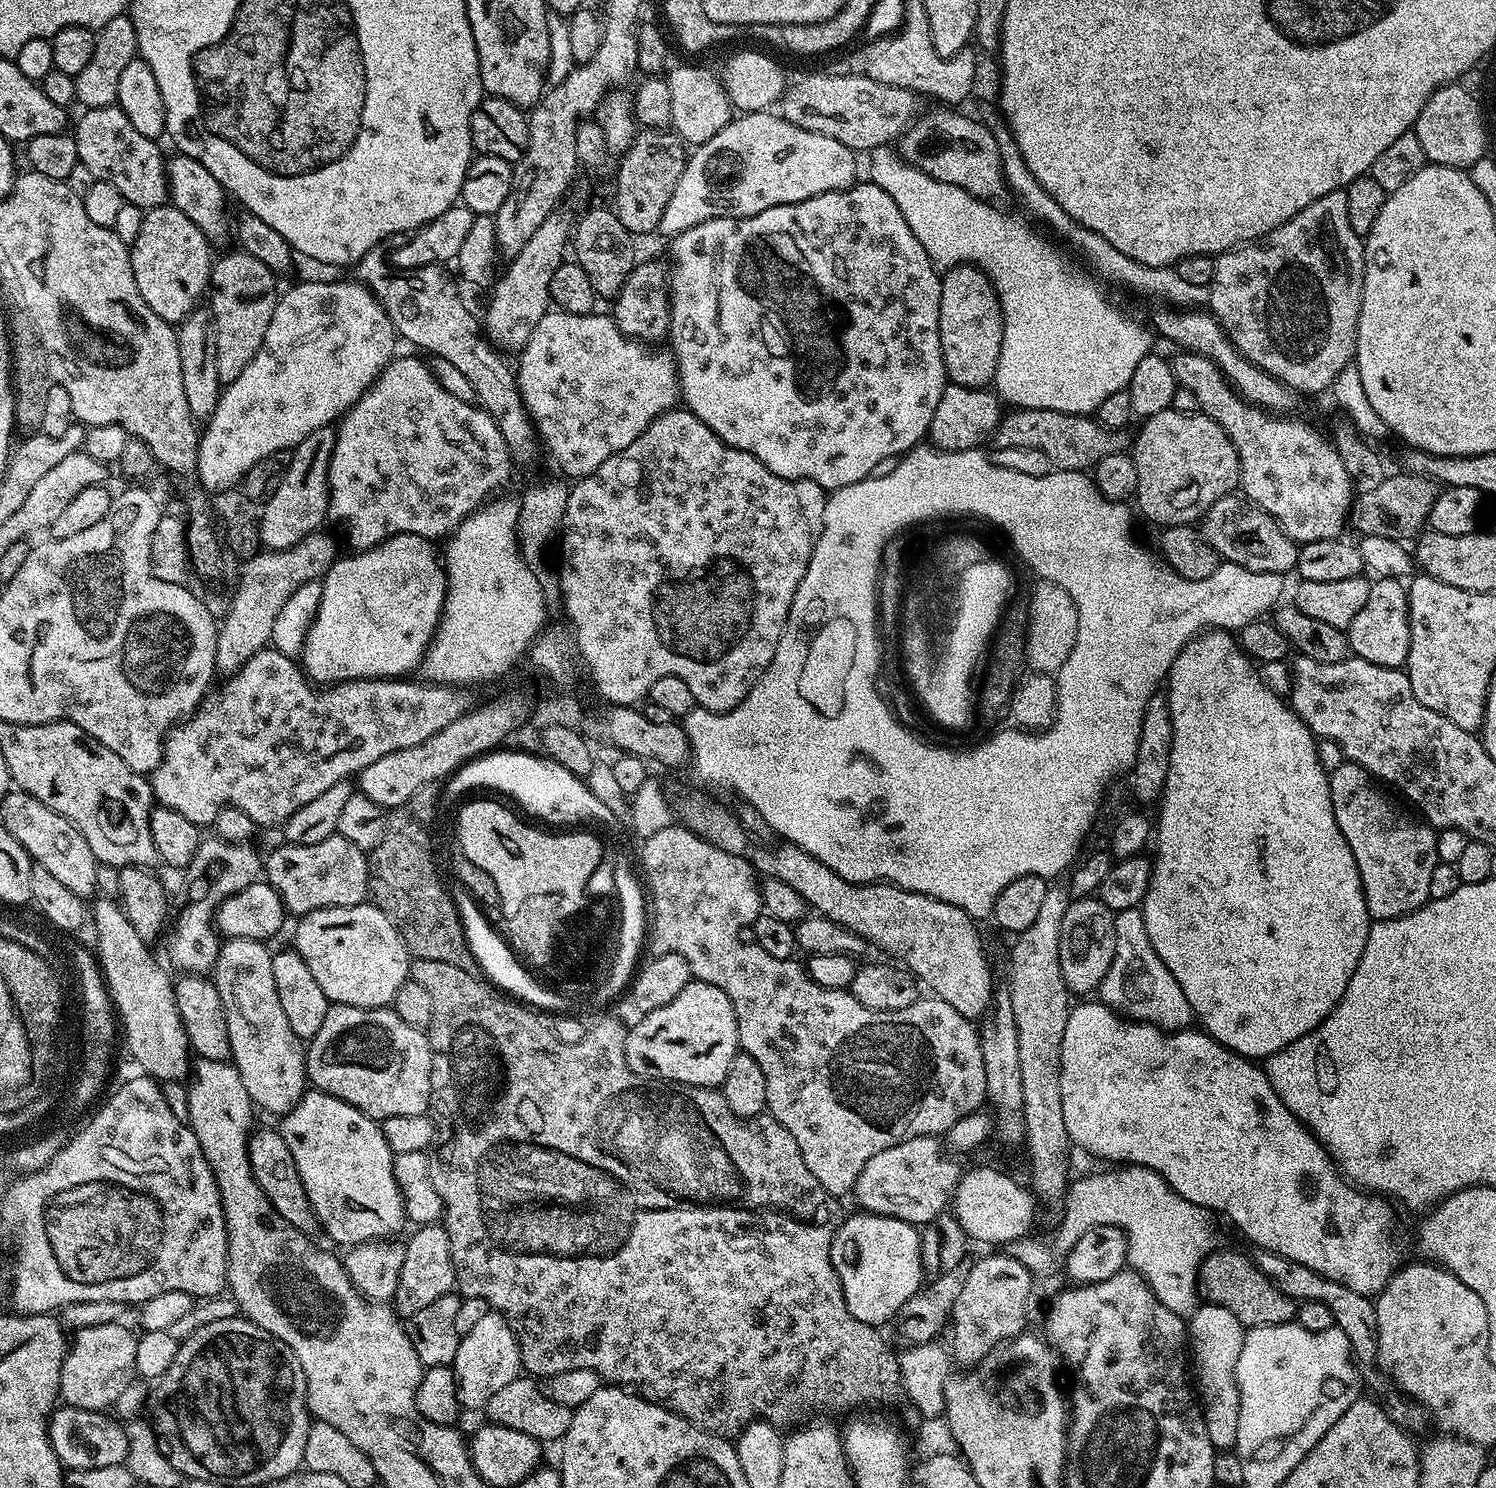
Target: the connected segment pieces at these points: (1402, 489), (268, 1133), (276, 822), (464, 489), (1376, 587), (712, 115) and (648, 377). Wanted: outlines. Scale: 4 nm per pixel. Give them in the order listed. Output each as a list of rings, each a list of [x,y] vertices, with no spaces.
[[[1385,475],[1382,486],[1369,492],[1359,493],[1353,499],[1350,524],[1351,527],[1357,528],[1361,537],[1381,535],[1384,538],[1408,542],[1408,539],[1411,541],[1425,531],[1428,515],[1436,501],[1438,485],[1427,476],[1399,475]]]
[[[275,1127],[253,1131],[248,1138],[248,1157],[252,1167],[252,1176],[258,1182],[262,1194],[274,1206],[274,1210],[294,1230],[303,1232],[305,1236],[312,1238],[321,1231],[320,1221],[316,1219],[314,1210],[306,1198],[306,1190],[302,1186],[302,1178],[298,1178],[298,1166],[294,1166],[294,1154],[290,1154],[290,1146],[281,1138]]]
[[[272,646],[254,654],[254,658],[250,658],[250,662],[243,664],[239,672],[231,673],[225,680],[228,681],[225,682],[224,689],[217,696],[205,695],[199,708],[192,713],[190,718],[177,723],[168,731],[167,736],[164,737],[164,757],[160,759],[156,769],[150,773],[153,801],[161,808],[169,808],[182,814],[182,818],[194,822],[197,826],[215,825],[220,811],[229,807],[250,814],[250,818],[261,829],[279,829],[295,812],[302,810],[302,806],[307,806],[313,798],[318,798],[318,794],[330,790],[330,786],[334,786],[334,782],[342,782],[353,774],[359,774],[366,766],[370,766],[370,762],[378,762],[378,758],[382,758],[382,754],[390,754],[394,750],[402,750],[406,746],[418,746],[422,742],[426,742],[434,733],[450,726],[459,716],[465,716],[474,707],[472,696],[468,693],[471,691],[467,687],[445,686],[431,682],[411,684],[411,679],[408,678],[348,680],[344,684],[319,688],[304,675],[303,667],[293,657],[276,651]]]
[[[400,354],[380,371],[380,377],[373,382],[371,388],[361,394],[356,405],[348,409],[339,421],[336,428],[334,454],[330,458],[328,467],[328,516],[344,523],[344,536],[352,547],[349,549],[356,552],[364,552],[367,548],[381,544],[389,536],[400,534],[418,534],[422,538],[436,542],[439,541],[439,536],[441,538],[451,536],[466,517],[489,503],[490,498],[499,493],[496,491],[511,478],[512,471],[514,471],[512,455],[506,446],[506,438],[502,438],[502,430],[498,430],[492,413],[474,404],[458,402],[454,394],[446,394],[446,390],[442,390],[442,386],[436,381],[436,375],[432,373],[431,367],[425,361],[423,364],[416,356]]]
[[[1373,579],[1370,583],[1370,598],[1366,598],[1366,606],[1358,610],[1354,622],[1346,630],[1348,647],[1352,656],[1361,656],[1366,662],[1374,662],[1378,666],[1403,669],[1410,654],[1410,618],[1408,617],[1408,590],[1399,579]]]
[[[680,64],[669,67],[666,79],[670,86],[670,125],[685,145],[699,146],[710,142],[718,130],[722,130],[734,118],[734,109],[724,89],[723,79],[708,68],[696,64]]]
[[[549,310],[538,322],[529,341],[518,352],[520,368],[515,369],[516,384],[536,429],[537,437],[548,447],[556,464],[565,477],[589,476],[606,458],[626,450],[634,438],[638,438],[664,412],[677,407],[681,399],[680,379],[676,373],[676,357],[671,351],[656,352],[655,347],[645,346],[639,340],[631,340],[618,330],[611,315],[570,314]]]

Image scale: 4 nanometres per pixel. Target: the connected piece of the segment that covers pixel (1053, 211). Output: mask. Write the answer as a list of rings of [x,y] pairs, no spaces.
[[[1000,122],[1000,125],[995,125],[994,131],[1000,157],[1002,158],[1004,179],[1007,187],[1011,191],[1013,188],[1018,195],[1024,196],[1025,206],[1038,219],[1045,220],[1052,228],[1057,228],[1074,247],[1081,248],[1088,255],[1089,262],[1106,279],[1121,280],[1126,287],[1133,288],[1134,291],[1141,292],[1144,296],[1157,296],[1160,302],[1168,306],[1179,306],[1184,310],[1200,310],[1207,305],[1208,288],[1193,286],[1192,283],[1186,282],[1178,275],[1175,267],[1155,268],[1154,266],[1146,266],[1142,262],[1134,262],[1134,258],[1126,258],[1126,254],[1122,254],[1122,250],[1114,250],[1114,246],[1110,246],[1110,242],[1106,242],[1106,238],[1094,234],[1094,230],[1086,230],[1081,224],[1074,222],[1074,218],[1070,218],[1070,214],[1066,214],[1066,210],[1062,210],[1062,206],[1058,206],[1058,202],[1054,202],[1054,198],[1050,198],[1050,194],[1046,194],[1046,190],[1042,190],[1042,186],[1036,181],[1034,174],[1030,174],[1030,170],[1014,142],[1012,132],[1008,129],[1007,123]]]

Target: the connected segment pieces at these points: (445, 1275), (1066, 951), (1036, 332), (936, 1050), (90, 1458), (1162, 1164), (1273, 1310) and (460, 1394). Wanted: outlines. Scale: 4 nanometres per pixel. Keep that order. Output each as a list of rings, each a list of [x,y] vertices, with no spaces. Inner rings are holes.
[[[443,1223],[421,1224],[415,1231],[408,1244],[403,1245],[402,1274],[398,1278],[398,1290],[394,1297],[395,1311],[404,1318],[418,1314],[422,1306],[438,1302],[438,1298],[449,1295],[457,1287],[456,1267],[450,1254],[450,1238]]]
[[[1076,898],[1069,903],[1060,935],[1062,978],[1069,993],[1076,995],[1077,992],[1084,998],[1087,992],[1095,993],[1099,989],[1102,978],[1106,978],[1106,970],[1110,970],[1110,962],[1114,962],[1118,943],[1116,920],[1113,912],[1098,898]]]
[[[891,147],[873,148],[868,158],[867,179],[894,198],[898,210],[902,210],[902,218],[906,218],[906,226],[914,230],[914,238],[922,242],[937,265],[974,264],[992,280],[1000,309],[1004,311],[1002,354],[998,358],[994,391],[1005,405],[1012,404],[1008,406],[1013,409],[1041,408],[1092,414],[1110,394],[1127,389],[1138,362],[1153,351],[1154,336],[1147,327],[1144,329],[1138,321],[1119,312],[1090,277],[1071,268],[1067,258],[1026,221],[999,212],[989,201],[979,200],[958,186],[930,178]]]
[[[669,826],[658,830],[658,834],[643,837],[641,844],[644,845],[640,848],[638,864],[639,867],[640,864],[644,867],[642,876],[646,881],[647,891],[650,893],[652,911],[650,916],[651,955],[661,956],[671,952],[682,954],[682,958],[686,958],[686,962],[690,962],[690,970],[699,983],[718,986],[718,990],[722,990],[722,994],[726,994],[726,998],[730,998],[736,1015],[740,1048],[746,1054],[750,1054],[750,1058],[754,1058],[754,1062],[758,1062],[762,1066],[762,1074],[766,1078],[767,1111],[793,1135],[794,1140],[798,1142],[803,1161],[814,1174],[814,1178],[821,1182],[829,1197],[844,1196],[847,1192],[849,1195],[855,1189],[858,1174],[862,1174],[862,1166],[866,1166],[866,1162],[870,1162],[870,1158],[874,1158],[874,1154],[882,1154],[882,1150],[890,1150],[890,1146],[898,1146],[915,1136],[939,1137],[941,1134],[949,1132],[954,1126],[954,1122],[958,1122],[958,1118],[966,1118],[966,1114],[977,1111],[985,1103],[986,1066],[982,1062],[980,1033],[977,1025],[973,1021],[967,1020],[962,1014],[958,1014],[958,1010],[954,1010],[954,1006],[950,1006],[944,1000],[921,998],[914,1002],[914,1006],[906,1006],[906,1010],[875,1012],[862,1006],[862,1002],[858,1002],[858,998],[854,998],[851,991],[842,988],[823,988],[818,986],[818,982],[813,982],[812,988],[760,988],[760,984],[764,984],[764,972],[768,972],[768,968],[764,968],[764,956],[748,956],[749,941],[745,937],[740,937],[740,927],[744,923],[744,927],[745,925],[751,926],[762,912],[760,885],[757,883],[758,876],[753,869],[752,861],[730,854],[726,850],[706,842],[701,836],[683,826]]]
[[[60,1406],[48,1421],[48,1437],[65,1469],[94,1470],[96,1466],[118,1466],[128,1459],[128,1430],[108,1414]]]
[[[1080,1002],[1077,1008],[1075,1005],[1069,1011],[1066,1034],[1062,1034],[1060,1059],[1062,1114],[1066,1118],[1069,1141],[1075,1147],[1077,1144],[1082,1151],[1089,1152],[1092,1156],[1101,1156],[1104,1160],[1116,1160],[1112,1162],[1120,1166],[1139,1166],[1157,1172],[1182,1198],[1213,1213],[1225,1212],[1229,1222],[1246,1239],[1253,1240],[1257,1244],[1255,1246],[1257,1249],[1273,1252],[1294,1262],[1302,1262],[1302,1266],[1308,1266],[1320,1276],[1338,1282],[1342,1286],[1350,1286],[1350,1290],[1358,1290],[1358,1294],[1363,1296],[1375,1298],[1383,1292],[1389,1280],[1398,1272],[1396,1244],[1392,1241],[1391,1228],[1393,1205],[1383,1195],[1369,1194],[1340,1175],[1336,1165],[1332,1163],[1331,1156],[1320,1145],[1320,1139],[1300,1123],[1300,1119],[1280,1101],[1278,1094],[1274,1094],[1274,1086],[1270,1086],[1268,1076],[1259,1063],[1249,1060],[1246,1056],[1240,1056],[1237,1052],[1231,1052],[1203,1030],[1164,1032],[1152,1024],[1142,1024],[1139,1020],[1127,1019],[1105,1004],[1084,1003],[1088,1002]]]
[[[1213,1250],[1200,1263],[1200,1269],[1194,1278],[1194,1288],[1201,1301],[1230,1310],[1230,1314],[1234,1314],[1234,1318],[1238,1318],[1245,1329],[1267,1324],[1287,1324],[1295,1317],[1297,1301],[1282,1294],[1282,1290],[1278,1290],[1278,1286],[1274,1286],[1249,1257],[1247,1260],[1240,1252],[1220,1251]]]
[[[490,1310],[484,1317],[471,1328],[470,1334],[461,1336],[458,1354],[454,1358],[451,1367],[456,1373],[456,1396],[460,1399],[461,1409],[480,1408],[487,1409],[490,1398],[494,1398],[495,1392],[502,1390],[509,1382],[514,1382],[521,1375],[520,1347],[516,1341],[516,1331],[509,1326],[508,1319],[499,1312]]]

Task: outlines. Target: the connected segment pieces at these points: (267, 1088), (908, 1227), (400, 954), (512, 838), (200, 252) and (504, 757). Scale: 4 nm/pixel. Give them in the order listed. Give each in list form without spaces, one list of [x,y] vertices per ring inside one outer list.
[[[225,939],[220,945],[220,953],[216,959],[216,966],[210,973],[210,979],[216,985],[218,994],[222,998],[222,1006],[226,1010],[226,1026],[230,1034],[230,1050],[232,1051],[230,1060],[235,1064],[238,1074],[242,1078],[242,1086],[246,1086],[246,1094],[250,1094],[253,1105],[257,1109],[265,1108],[268,1112],[273,1112],[276,1118],[283,1117],[285,1112],[289,1110],[304,1097],[306,1089],[309,1087],[308,1078],[308,1062],[306,1059],[306,1044],[300,1039],[298,1034],[294,1034],[294,1030],[290,1030],[290,1021],[286,1018],[286,1013],[282,1011],[282,1002],[278,1002],[278,989],[274,987],[274,966],[272,958],[273,949],[268,949],[269,945],[262,940],[230,940]]]
[[[857,1211],[857,1216],[852,1216],[839,1229],[835,1229],[832,1237],[832,1262],[836,1265],[836,1272],[840,1276],[840,1281],[844,1287],[844,1297],[846,1298],[846,1306],[850,1306],[850,1314],[854,1314],[854,1318],[858,1318],[858,1322],[866,1322],[873,1326],[884,1326],[887,1320],[897,1319],[901,1315],[903,1306],[915,1295],[925,1283],[926,1273],[924,1263],[922,1262],[922,1254],[920,1253],[920,1232],[917,1225],[907,1224],[904,1220],[899,1220],[893,1216],[875,1216],[873,1212]]]
[[[371,902],[346,906],[345,908],[323,908],[299,917],[296,923],[294,950],[310,966],[310,974],[322,986],[322,994],[333,1004],[345,1004],[355,1008],[386,1008],[398,994],[398,990],[410,978],[410,953],[404,939],[390,922],[390,918]]]
[[[471,800],[459,805],[459,812],[454,819],[458,842],[466,858],[474,862],[474,866],[486,870],[490,878],[494,878],[501,903],[514,906],[521,898],[538,891],[580,892],[580,887],[590,882],[590,876],[600,862],[600,836],[591,836],[588,832],[543,832],[540,828],[523,824],[510,809],[503,808],[496,800]]]
[[[171,206],[149,208],[143,213],[144,221],[136,232],[136,241],[131,241],[132,269],[134,282],[138,282],[138,294],[146,298],[146,306],[168,324],[178,326],[196,311],[202,297],[209,291],[213,245],[182,214],[182,210]]]
[[[493,750],[485,755],[476,757],[476,759],[464,765],[463,768],[459,768],[457,773],[462,778],[462,784],[469,784],[473,790],[496,788],[496,792],[500,794],[503,794],[507,788],[510,788],[512,790],[511,799],[515,803],[520,803],[532,816],[552,816],[557,812],[560,816],[577,816],[580,820],[596,820],[597,825],[605,825],[610,809],[604,803],[598,802],[598,798],[594,798],[594,794],[581,777],[570,774],[570,770],[566,770],[556,763],[555,760],[545,758],[543,755],[531,756],[528,752],[504,751]]]

